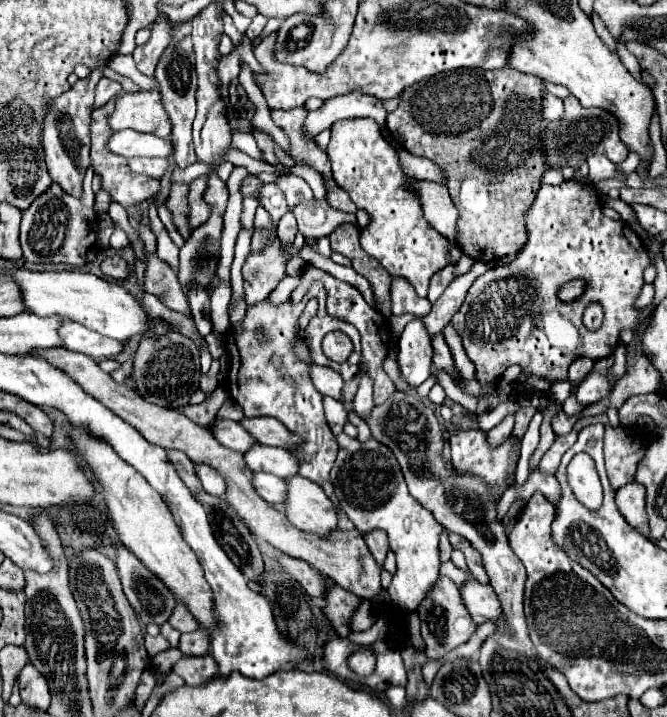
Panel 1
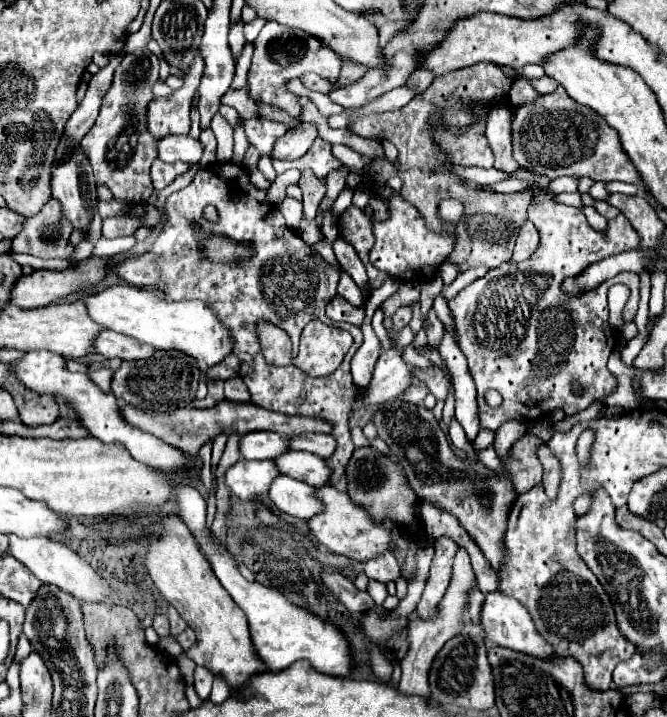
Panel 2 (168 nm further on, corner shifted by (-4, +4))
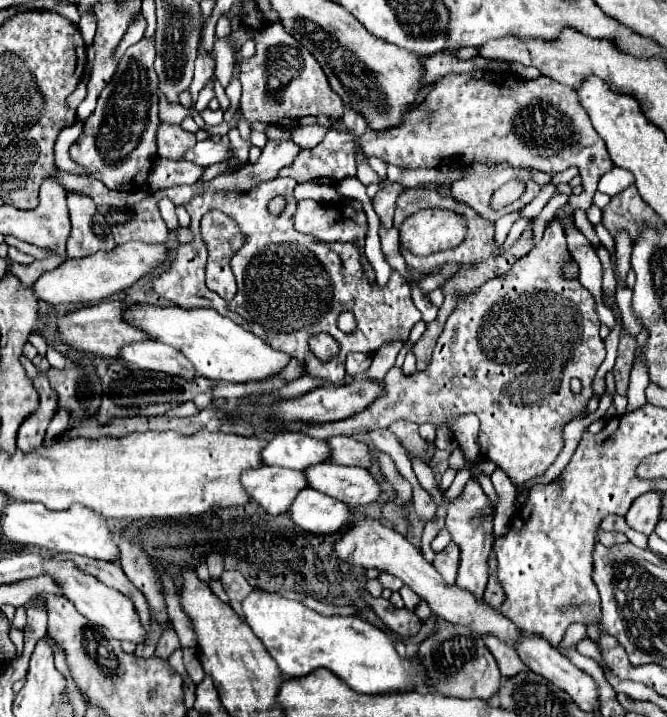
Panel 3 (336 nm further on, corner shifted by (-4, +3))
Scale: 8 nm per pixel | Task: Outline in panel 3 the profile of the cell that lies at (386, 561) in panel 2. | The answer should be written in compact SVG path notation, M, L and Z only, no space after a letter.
M382 572L382 574L378 576L378 580L380 580L380 584L382 584L384 588L388 588L388 590L392 590L392 592L398 592L398 590L404 586L402 580L398 580L398 578L394 578L394 576L386 574L386 572Z

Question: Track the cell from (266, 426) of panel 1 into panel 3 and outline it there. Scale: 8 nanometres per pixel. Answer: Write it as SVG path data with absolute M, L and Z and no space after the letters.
M334 436L326 440L330 448L334 448L334 462L344 464L344 466L360 466L360 468L370 468L372 466L372 454L368 444L346 438L346 436Z

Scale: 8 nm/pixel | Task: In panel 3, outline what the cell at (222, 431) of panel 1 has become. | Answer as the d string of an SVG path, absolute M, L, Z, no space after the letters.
M284 432L270 438L268 446L262 450L262 458L268 466L306 470L328 462L330 446L304 432Z

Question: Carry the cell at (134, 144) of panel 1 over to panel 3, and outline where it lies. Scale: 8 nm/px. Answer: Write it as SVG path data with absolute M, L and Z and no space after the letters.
M210 138L204 142L198 142L190 152L186 152L186 160L198 164L198 166L210 166L218 162L228 162L234 158L234 150L228 144L216 144Z

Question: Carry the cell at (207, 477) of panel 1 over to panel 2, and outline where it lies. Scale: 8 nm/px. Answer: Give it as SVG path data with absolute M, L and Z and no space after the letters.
M240 459L234 463L226 475L224 483L236 497L250 501L254 497L266 497L266 491L270 487L270 479L274 475L280 475L272 461L246 461Z

